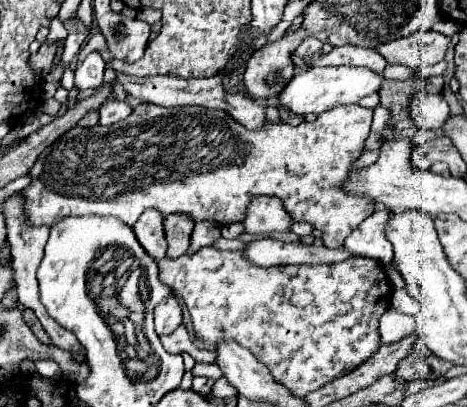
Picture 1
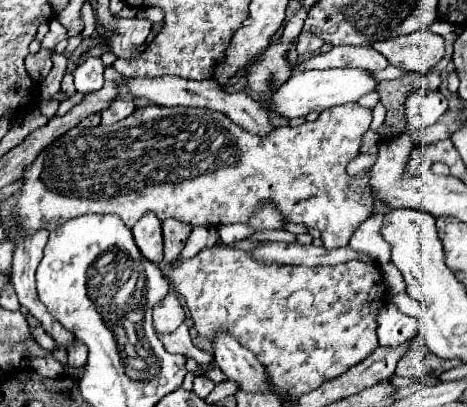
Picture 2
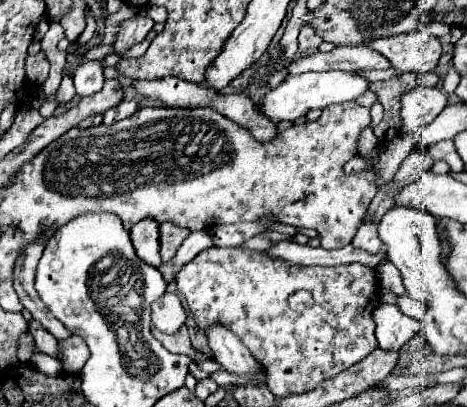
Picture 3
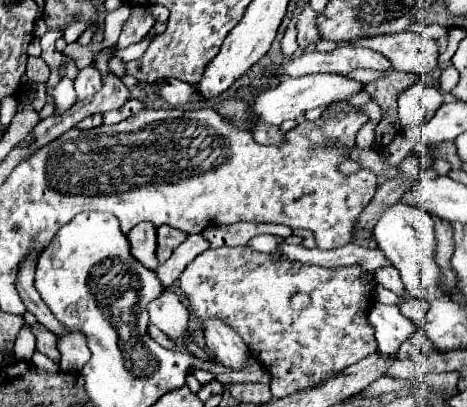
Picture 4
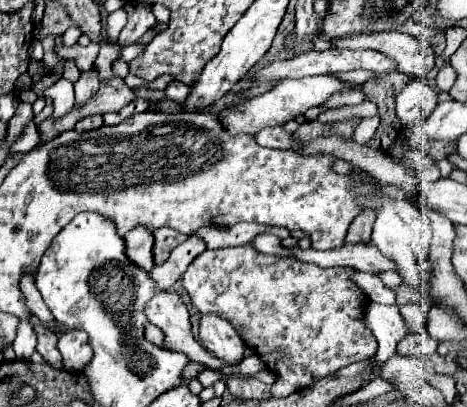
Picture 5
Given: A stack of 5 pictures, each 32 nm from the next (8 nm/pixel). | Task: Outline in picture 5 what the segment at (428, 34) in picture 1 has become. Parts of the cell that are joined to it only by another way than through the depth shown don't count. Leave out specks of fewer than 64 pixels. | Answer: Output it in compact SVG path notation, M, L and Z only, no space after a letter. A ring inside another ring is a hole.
M378 32L378 34L356 34L340 40L332 40L336 48L368 48L386 54L396 62L396 68L404 74L414 74L422 78L434 68L436 54L434 44L420 42L412 34L404 32Z

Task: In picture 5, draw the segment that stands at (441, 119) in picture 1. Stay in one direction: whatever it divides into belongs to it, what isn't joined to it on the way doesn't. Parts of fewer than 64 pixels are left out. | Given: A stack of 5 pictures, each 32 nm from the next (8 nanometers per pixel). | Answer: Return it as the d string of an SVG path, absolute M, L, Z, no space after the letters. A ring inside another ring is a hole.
M412 80L396 96L396 112L404 126L416 126L434 112L438 102L440 96L432 86L424 80Z

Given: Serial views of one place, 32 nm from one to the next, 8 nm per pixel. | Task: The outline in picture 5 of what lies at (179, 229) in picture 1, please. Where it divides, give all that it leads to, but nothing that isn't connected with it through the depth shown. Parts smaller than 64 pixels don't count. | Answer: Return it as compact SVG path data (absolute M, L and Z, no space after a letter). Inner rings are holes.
M158 228L158 230L154 232L154 260L156 260L156 264L166 262L168 256L170 256L170 252L172 252L178 244L182 244L186 238L188 238L188 236L180 234L180 232L172 230L172 228Z

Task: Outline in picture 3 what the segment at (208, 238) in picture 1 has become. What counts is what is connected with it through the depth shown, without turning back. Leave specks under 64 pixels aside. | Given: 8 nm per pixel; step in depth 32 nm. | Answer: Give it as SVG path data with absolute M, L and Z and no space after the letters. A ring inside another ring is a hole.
M204 228L204 232L190 232L190 236L182 242L180 250L176 252L176 256L168 262L160 266L160 272L164 276L166 282L172 282L174 272L180 270L180 266L184 266L186 262L190 262L196 254L200 254L206 248L214 246L214 236L210 236L210 230Z

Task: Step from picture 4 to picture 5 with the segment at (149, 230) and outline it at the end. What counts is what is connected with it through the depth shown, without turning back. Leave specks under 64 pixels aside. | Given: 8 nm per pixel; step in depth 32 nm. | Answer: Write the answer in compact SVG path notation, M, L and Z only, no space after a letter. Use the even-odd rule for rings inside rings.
M132 228L132 232L128 232L124 240L126 240L126 254L134 264L144 268L146 272L156 266L152 260L152 244L154 244L152 230Z

